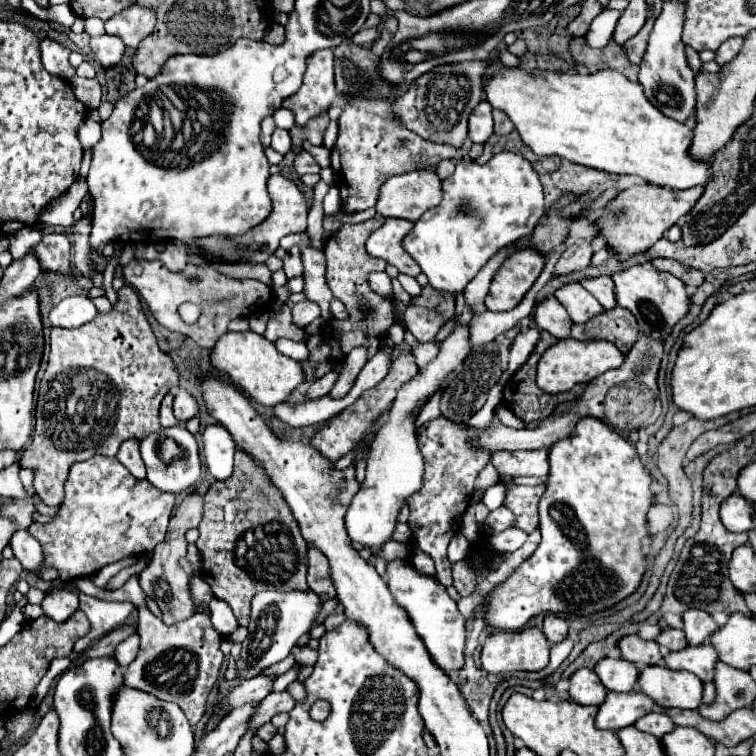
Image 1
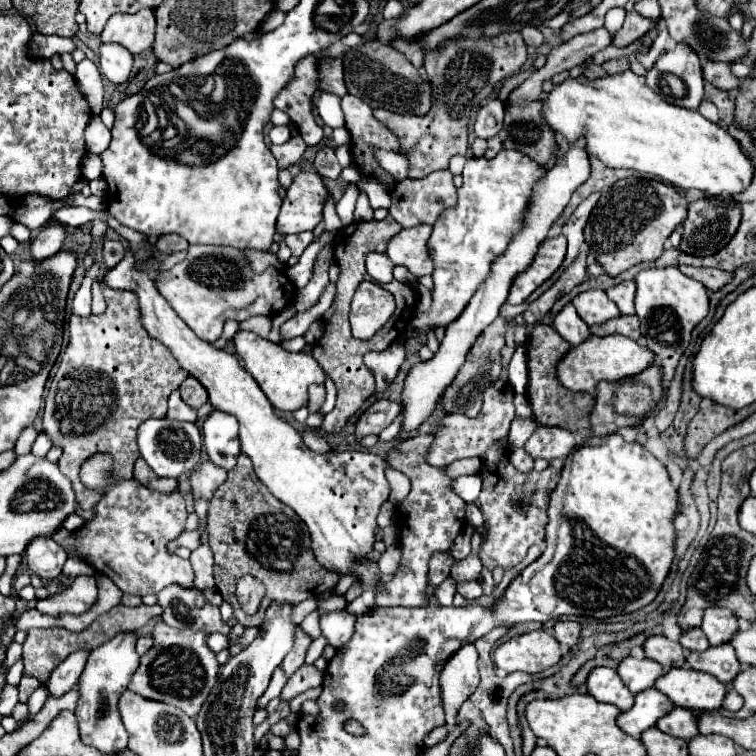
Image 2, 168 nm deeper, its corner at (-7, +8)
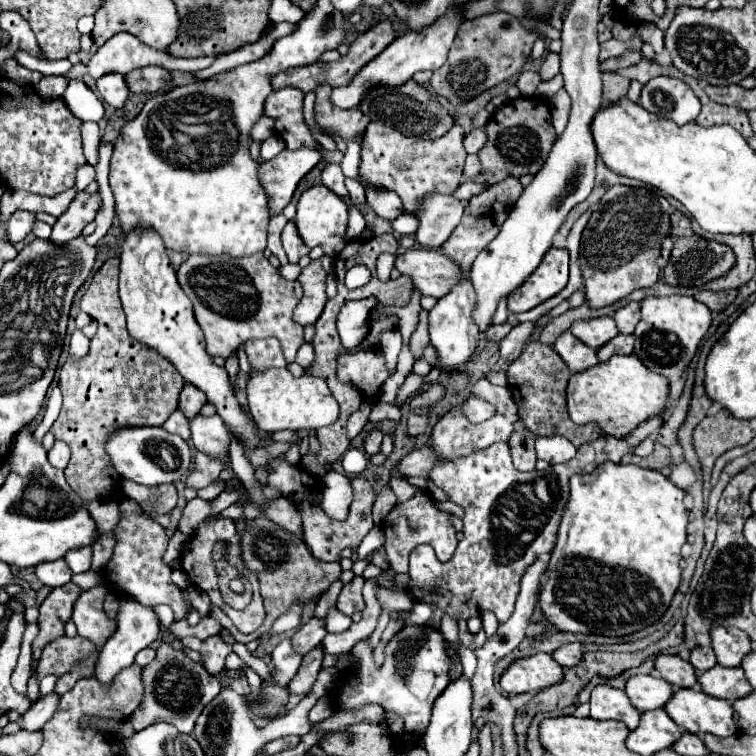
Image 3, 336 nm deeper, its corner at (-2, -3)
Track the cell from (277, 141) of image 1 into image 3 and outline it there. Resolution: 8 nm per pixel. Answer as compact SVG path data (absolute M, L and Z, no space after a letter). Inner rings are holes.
M272 135L272 137L268 137L266 141L262 141L260 153L262 153L262 159L268 161L268 159L276 157L282 149L284 149L284 141L282 141L278 135Z

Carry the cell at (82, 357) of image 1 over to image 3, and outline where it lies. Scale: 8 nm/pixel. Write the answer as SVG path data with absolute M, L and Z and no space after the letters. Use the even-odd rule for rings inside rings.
M118 257L108 259L86 289L80 309L98 321L98 331L90 339L88 355L78 363L68 359L58 375L64 405L52 431L56 439L66 441L72 449L72 459L64 473L68 485L84 503L94 499L108 501L120 491L122 479L104 451L108 435L126 425L162 425L178 409L178 397L184 387L182 375L172 369L168 359L128 335L126 315L118 297L118 267Z

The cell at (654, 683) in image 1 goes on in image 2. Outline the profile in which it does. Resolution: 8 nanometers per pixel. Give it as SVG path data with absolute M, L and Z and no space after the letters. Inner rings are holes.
M671 668L657 680L655 688L673 700L675 706L691 710L717 710L725 696L725 684L693 668Z

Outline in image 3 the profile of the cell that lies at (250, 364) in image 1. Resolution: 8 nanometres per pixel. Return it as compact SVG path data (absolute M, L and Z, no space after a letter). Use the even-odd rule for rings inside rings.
M268 369L264 373L252 373L248 381L248 411L262 433L274 433L274 431L310 431L310 429L320 429L324 425L330 425L338 419L338 403L332 399L328 385L320 377L294 377L288 369Z

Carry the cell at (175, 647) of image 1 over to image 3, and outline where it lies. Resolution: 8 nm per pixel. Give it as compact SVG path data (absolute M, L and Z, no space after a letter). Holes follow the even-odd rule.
M162 643L156 651L156 659L144 669L144 701L130 717L134 731L142 731L142 727L154 725L158 721L172 723L180 733L190 733L200 711L220 693L222 685L216 677L212 677L200 663L192 661L184 655L184 651L174 649L168 643Z

